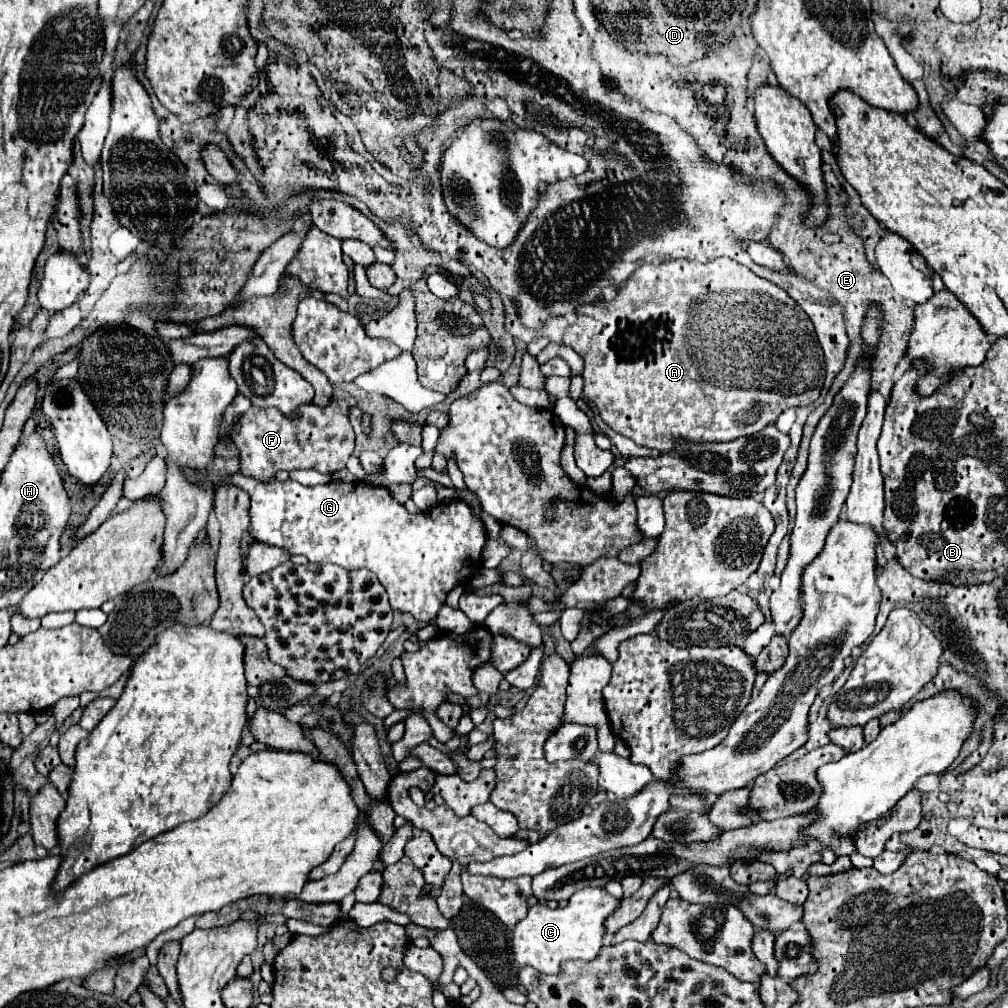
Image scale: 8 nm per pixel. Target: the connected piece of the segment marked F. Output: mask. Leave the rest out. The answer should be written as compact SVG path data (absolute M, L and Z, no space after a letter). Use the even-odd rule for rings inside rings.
M330 400L328 406L316 406L314 402L302 404L298 408L296 418L288 418L286 414L278 412L276 408L258 408L252 406L248 412L244 412L238 422L234 424L232 438L240 452L240 474L250 476L258 482L270 482L274 480L276 472L286 470L300 470L300 468L312 468L322 474L334 474L336 470L344 468L347 460L352 455L355 446L355 436L350 424L350 406L344 400Z

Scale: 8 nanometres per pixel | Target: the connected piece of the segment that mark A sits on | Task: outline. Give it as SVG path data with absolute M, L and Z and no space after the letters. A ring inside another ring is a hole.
M716 258L708 262L698 260L670 260L662 264L642 264L626 282L618 288L616 296L606 302L604 298L594 302L584 302L576 308L576 318L564 330L562 342L574 348L584 358L584 398L590 400L602 420L616 430L618 434L634 440L638 446L646 446L666 454L676 448L680 440L700 444L700 442L730 442L742 436L752 436L766 428L768 424L776 422L776 418L792 406L808 406L814 404L820 396L824 384L824 352L816 338L812 320L806 312L776 284L756 276L746 266L730 260L730 258Z

